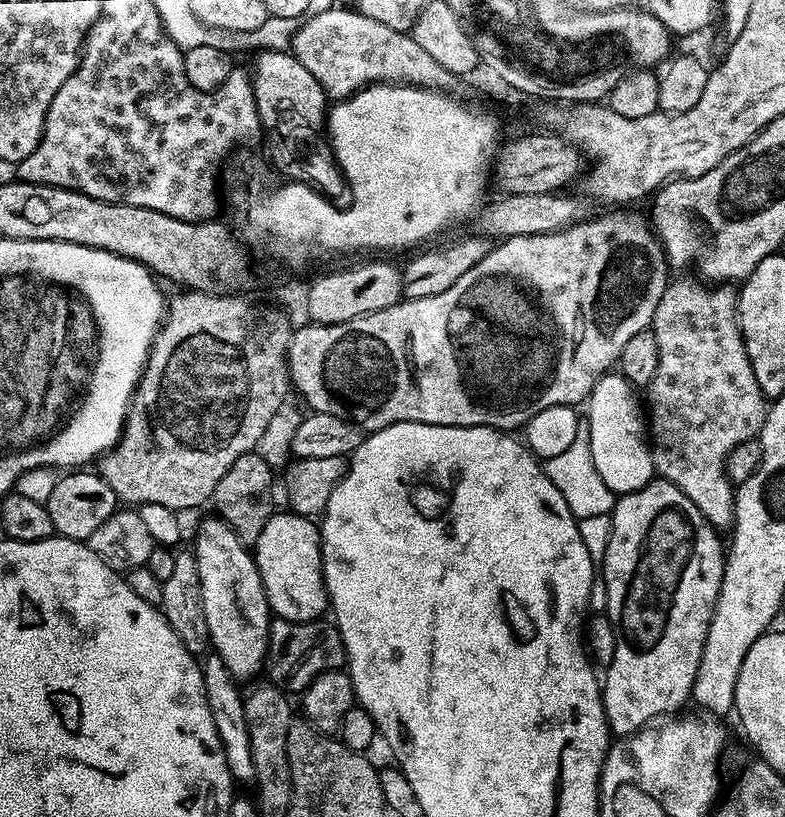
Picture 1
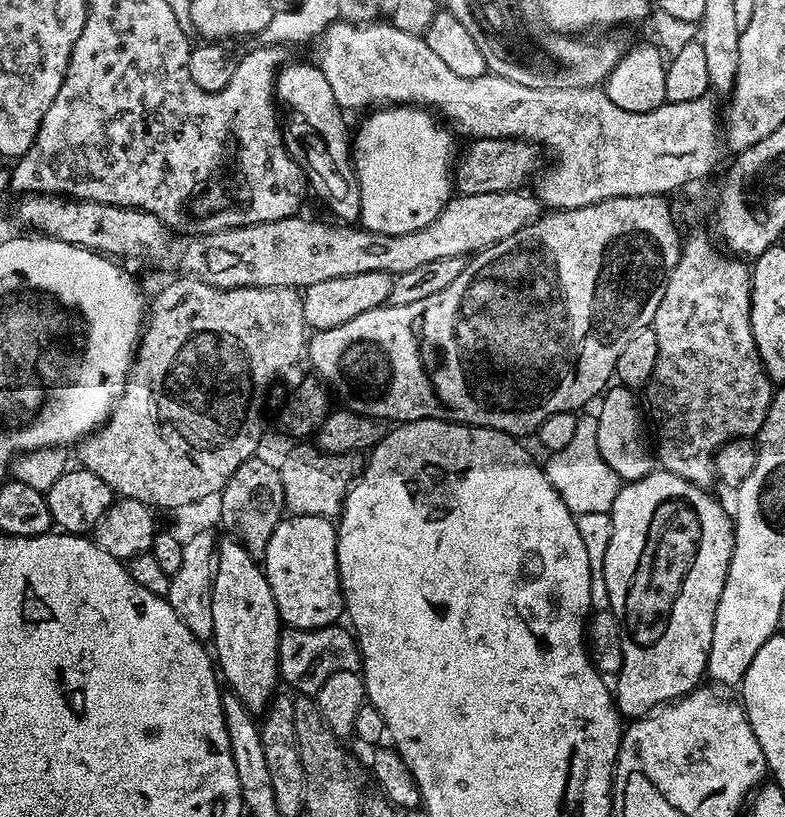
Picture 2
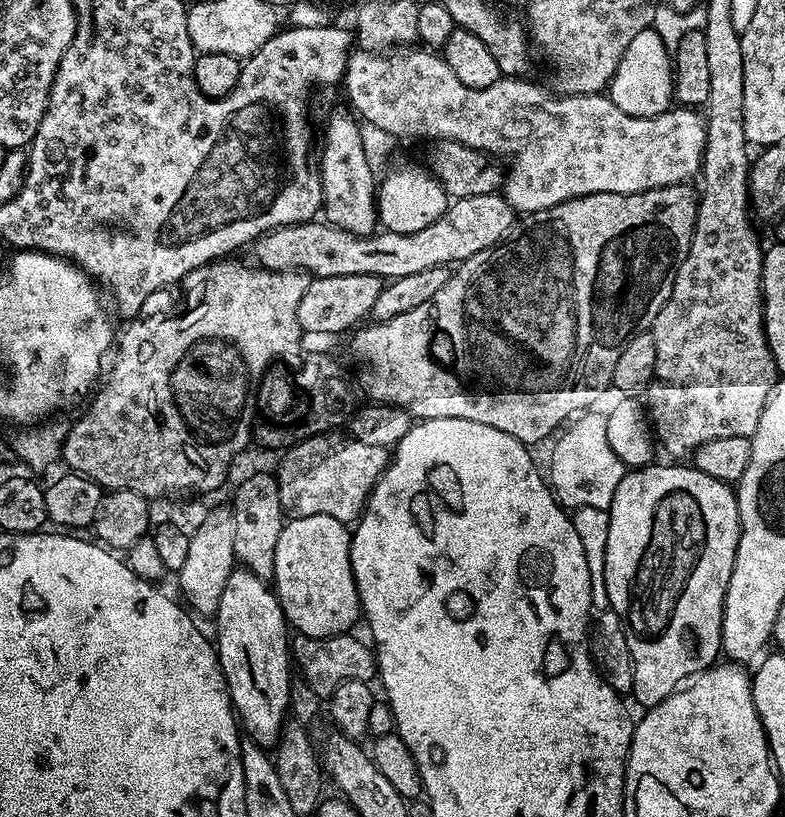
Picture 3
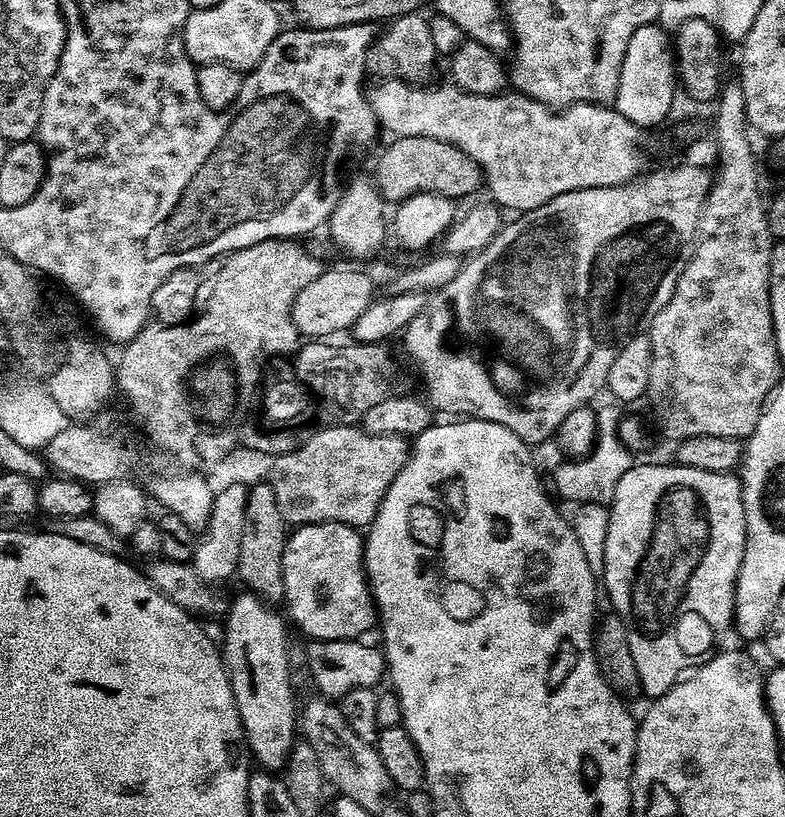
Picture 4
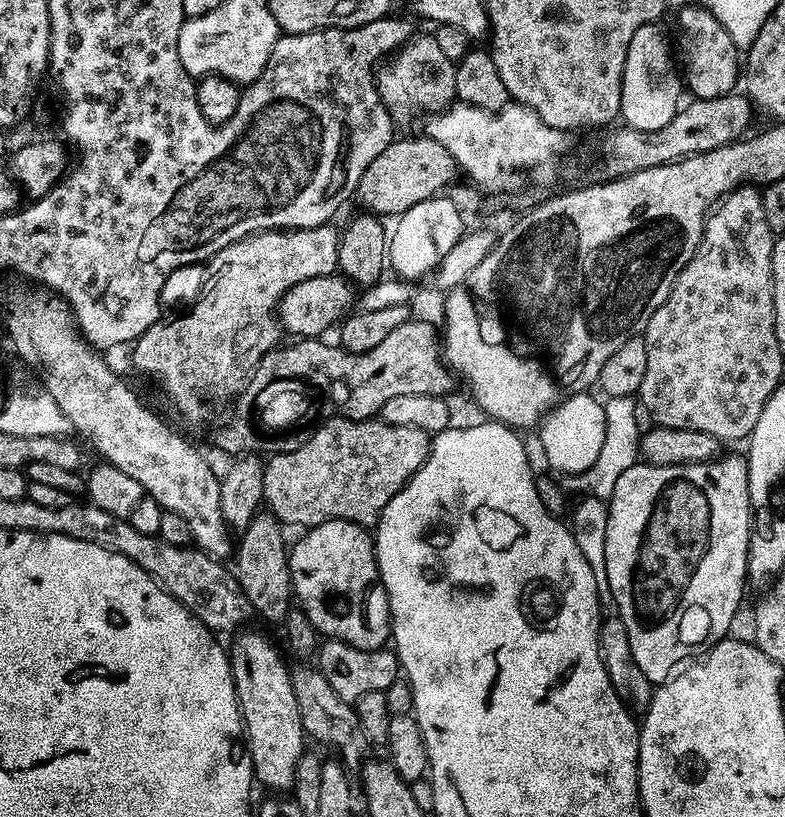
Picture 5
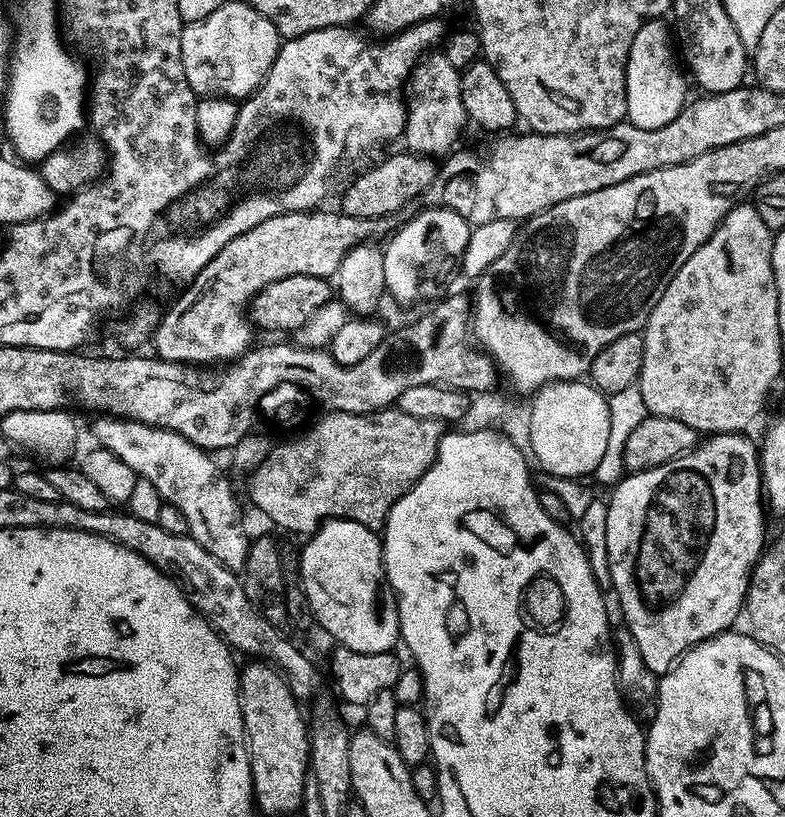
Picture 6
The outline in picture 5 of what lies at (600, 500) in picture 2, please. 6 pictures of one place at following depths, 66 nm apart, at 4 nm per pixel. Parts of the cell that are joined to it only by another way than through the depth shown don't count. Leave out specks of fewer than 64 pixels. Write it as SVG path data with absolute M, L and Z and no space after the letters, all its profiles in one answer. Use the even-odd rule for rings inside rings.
M609 396L603 401L605 410L605 441L598 458L588 470L576 475L565 475L563 477L564 488L568 492L580 492L585 497L593 496L596 499L609 501L614 494L614 486L618 486L618 478L626 474L641 459L640 438L642 427L640 420L636 417L638 404L630 396Z

